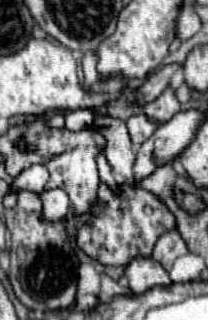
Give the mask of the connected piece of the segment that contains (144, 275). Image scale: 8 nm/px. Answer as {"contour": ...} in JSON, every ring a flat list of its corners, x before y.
{"contour":[[134,257,124,267,124,275,128,277,130,291,136,295,140,295,156,285,168,287,172,283,166,269,158,261,154,261,152,257]]}

